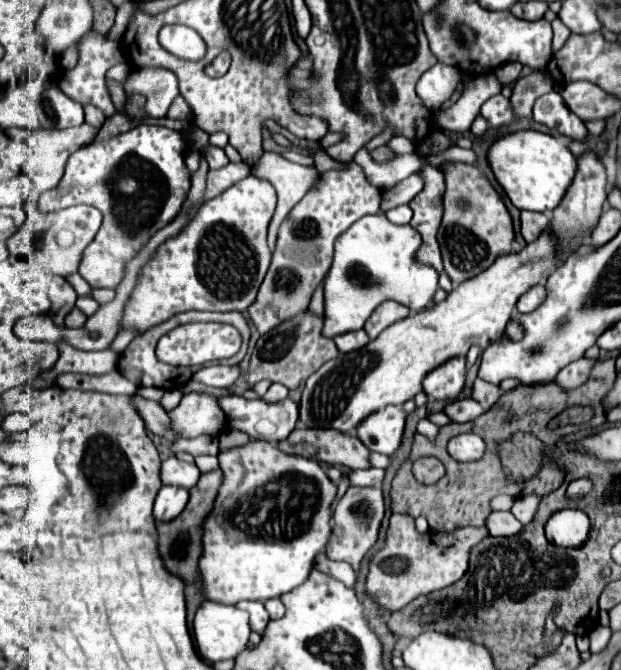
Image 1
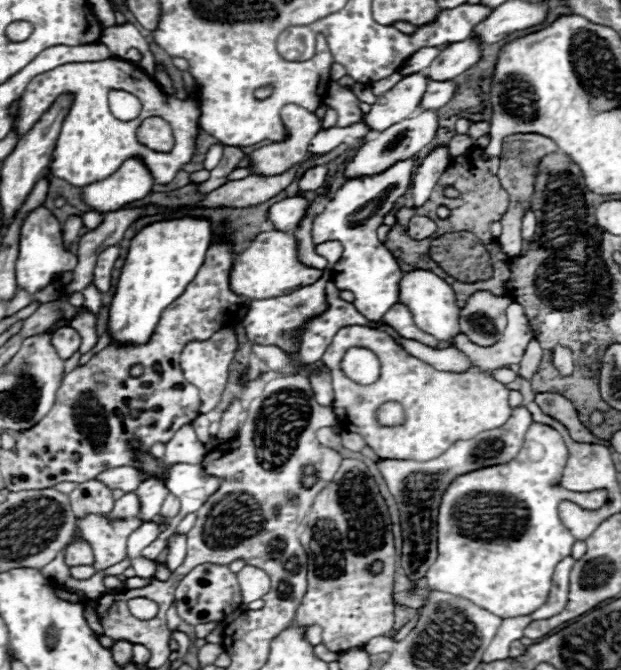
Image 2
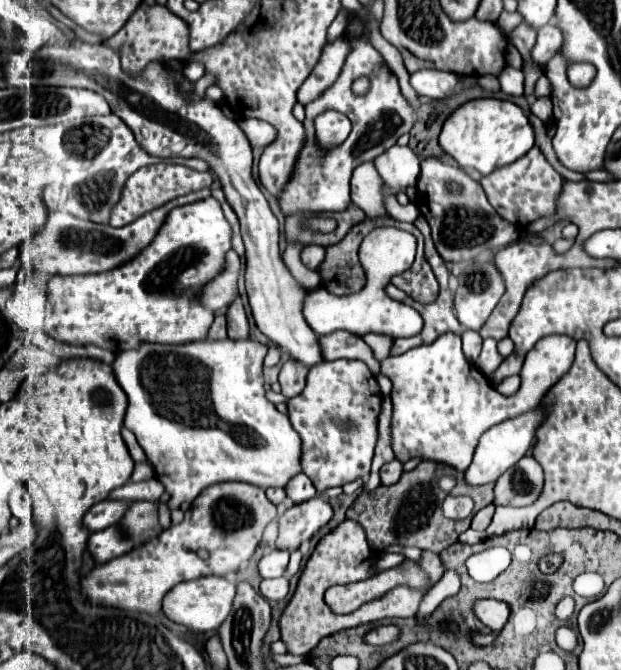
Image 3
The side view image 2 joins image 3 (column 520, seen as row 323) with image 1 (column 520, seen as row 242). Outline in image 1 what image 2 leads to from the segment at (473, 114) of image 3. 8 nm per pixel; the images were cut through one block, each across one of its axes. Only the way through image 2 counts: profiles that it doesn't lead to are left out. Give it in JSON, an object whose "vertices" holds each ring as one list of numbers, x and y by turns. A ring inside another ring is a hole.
{"vertices":[[520,130,498,138,488,150,488,164,512,204,518,210,534,212,552,212,576,172,576,158,568,148,554,136,536,130]]}

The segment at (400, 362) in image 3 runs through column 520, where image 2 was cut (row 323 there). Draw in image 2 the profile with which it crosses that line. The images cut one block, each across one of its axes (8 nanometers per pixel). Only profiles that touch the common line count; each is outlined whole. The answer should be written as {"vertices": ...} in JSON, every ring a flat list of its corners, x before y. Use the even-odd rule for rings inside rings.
{"vertices":[[396,304,392,306,392,310,388,310,388,314,384,314,384,324,392,326,400,336,406,336,410,340,418,340,418,342,424,342,428,346,438,346,438,340,432,338,430,334,422,332,420,328,414,326,414,320,412,320,412,314,406,310,404,304]]}

